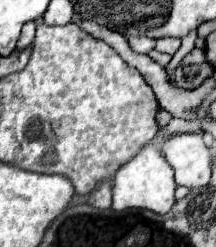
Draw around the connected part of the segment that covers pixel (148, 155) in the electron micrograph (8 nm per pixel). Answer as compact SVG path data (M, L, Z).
M155 144L145 146L133 160L123 164L113 178L113 210L127 210L127 208L145 208L157 214L167 214L175 204L175 180L173 168L169 168L167 160L159 152Z

